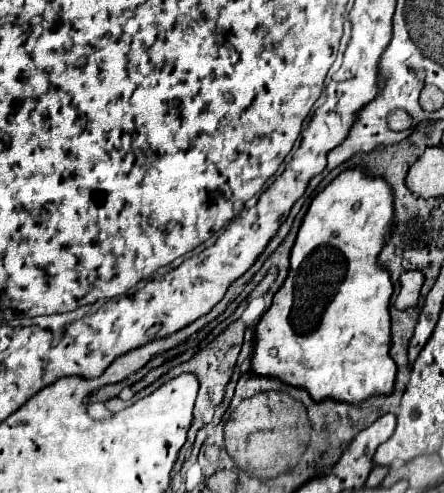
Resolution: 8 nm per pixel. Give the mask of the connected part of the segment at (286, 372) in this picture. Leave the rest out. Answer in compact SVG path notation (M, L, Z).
M359 167L343 171L313 199L293 245L289 275L255 327L255 349L251 355L253 375L299 385L307 389L315 401L331 397L359 405L371 395L389 395L393 391L397 373L397 365L389 355L389 297L393 283L389 273L377 263L391 227L391 217L393 197L389 197L387 181L369 177Z

